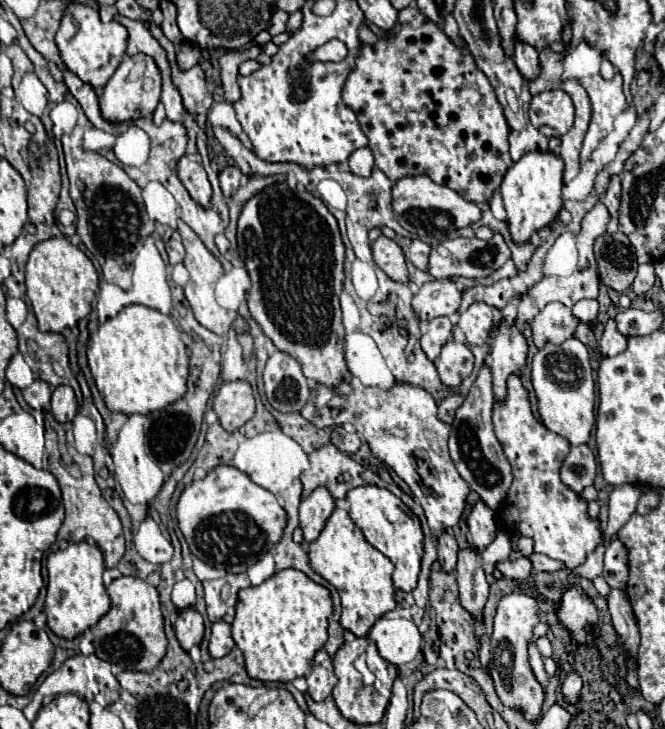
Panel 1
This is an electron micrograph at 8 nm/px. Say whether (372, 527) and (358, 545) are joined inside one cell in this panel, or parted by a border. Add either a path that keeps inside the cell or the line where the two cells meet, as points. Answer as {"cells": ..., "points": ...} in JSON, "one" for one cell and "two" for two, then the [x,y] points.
{"cells":"two","points":[[346,507],[353,523],[361,529],[365,539],[393,562],[395,570],[392,574],[392,580],[396,590]]}

